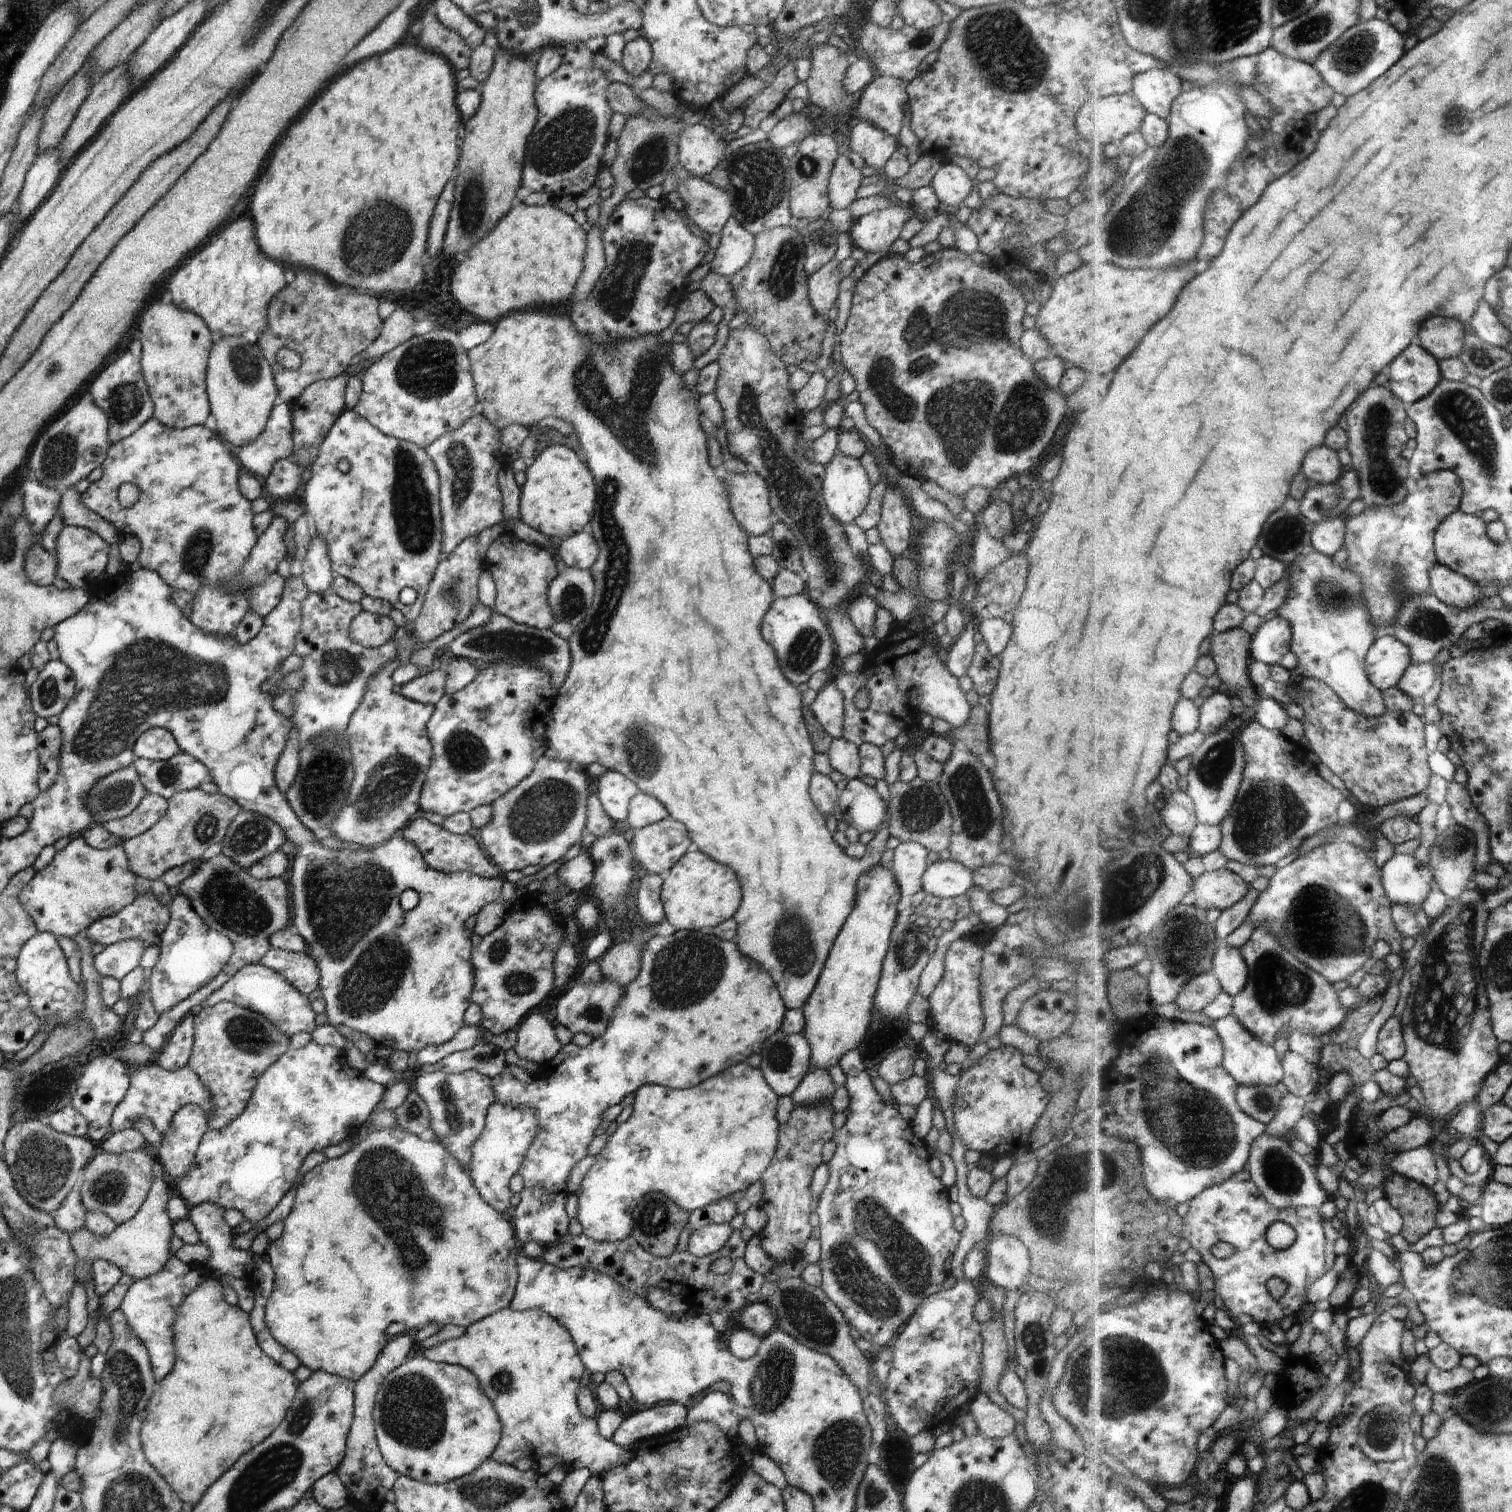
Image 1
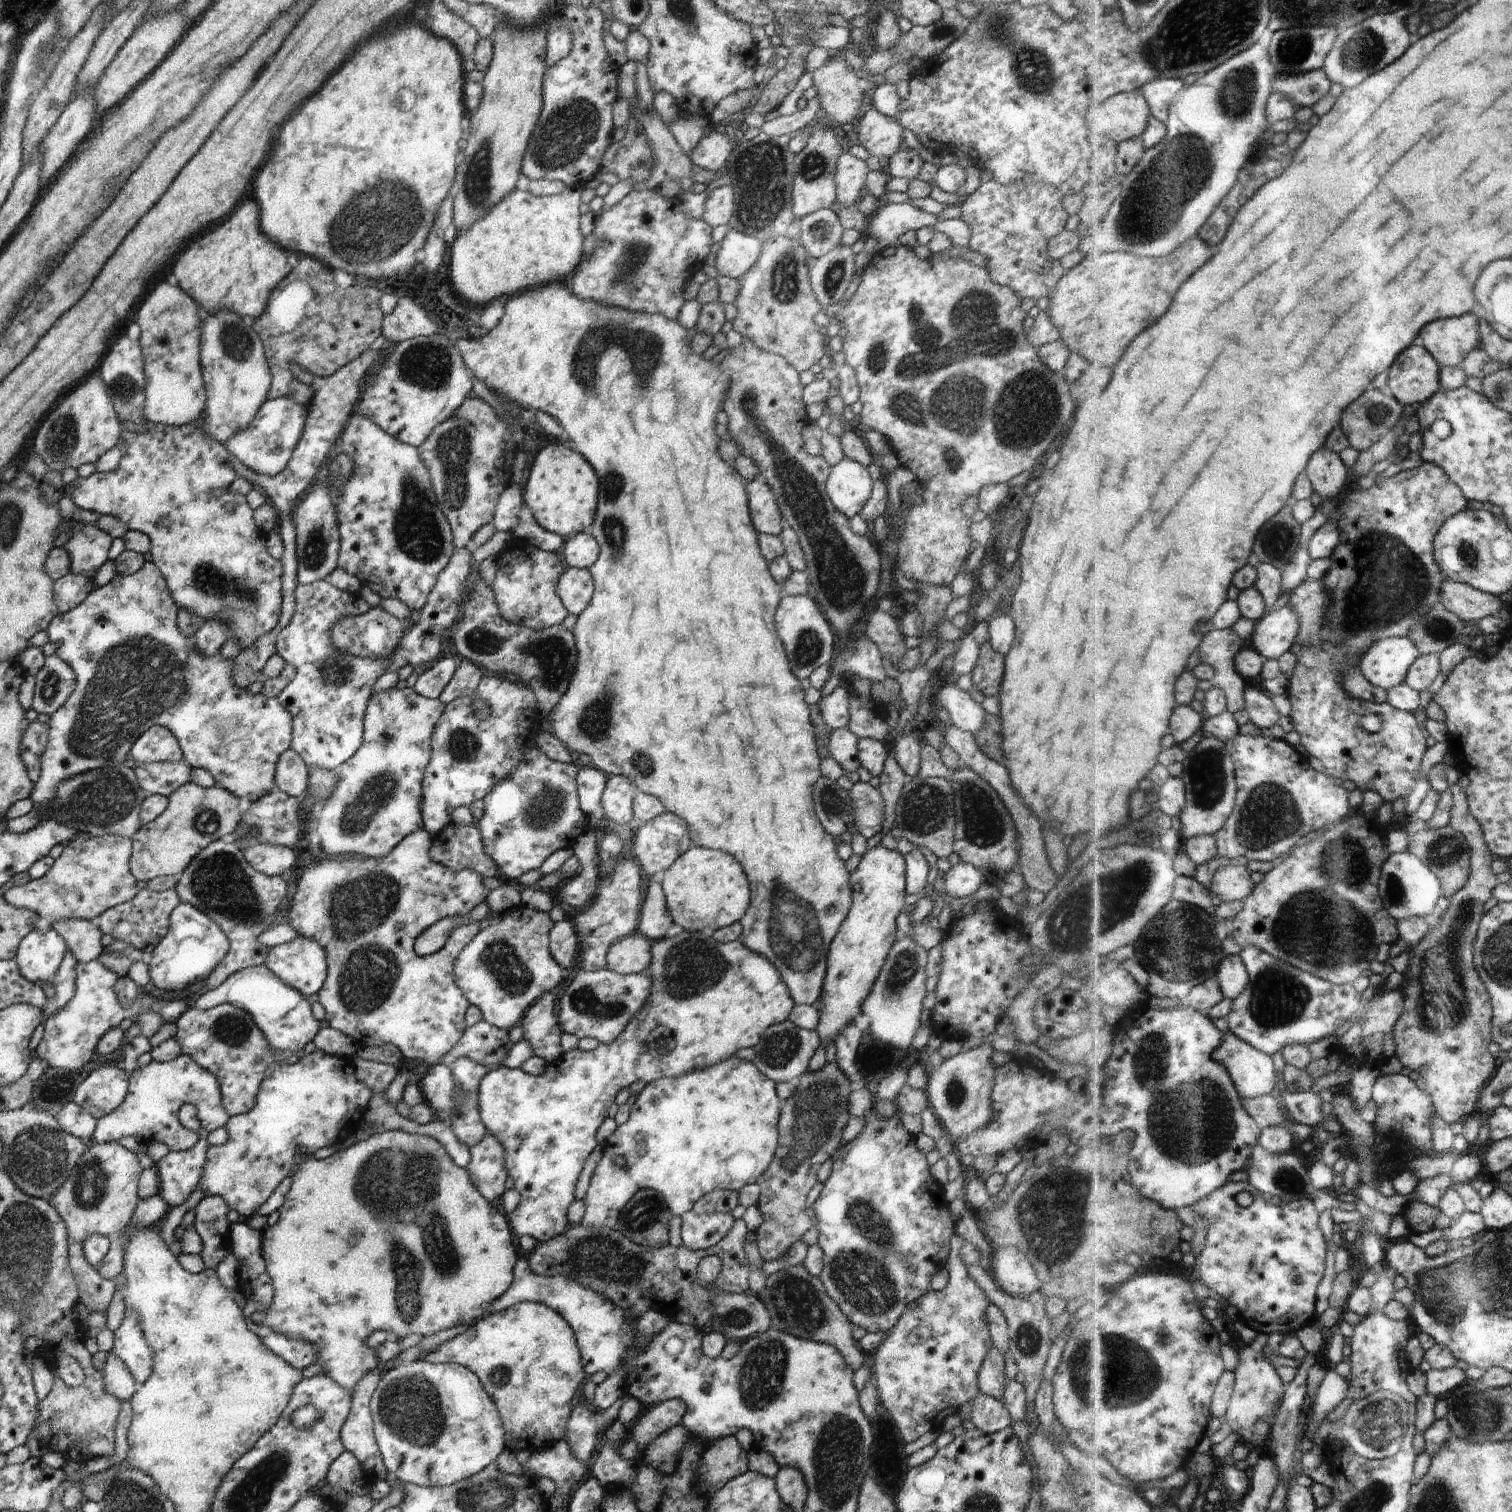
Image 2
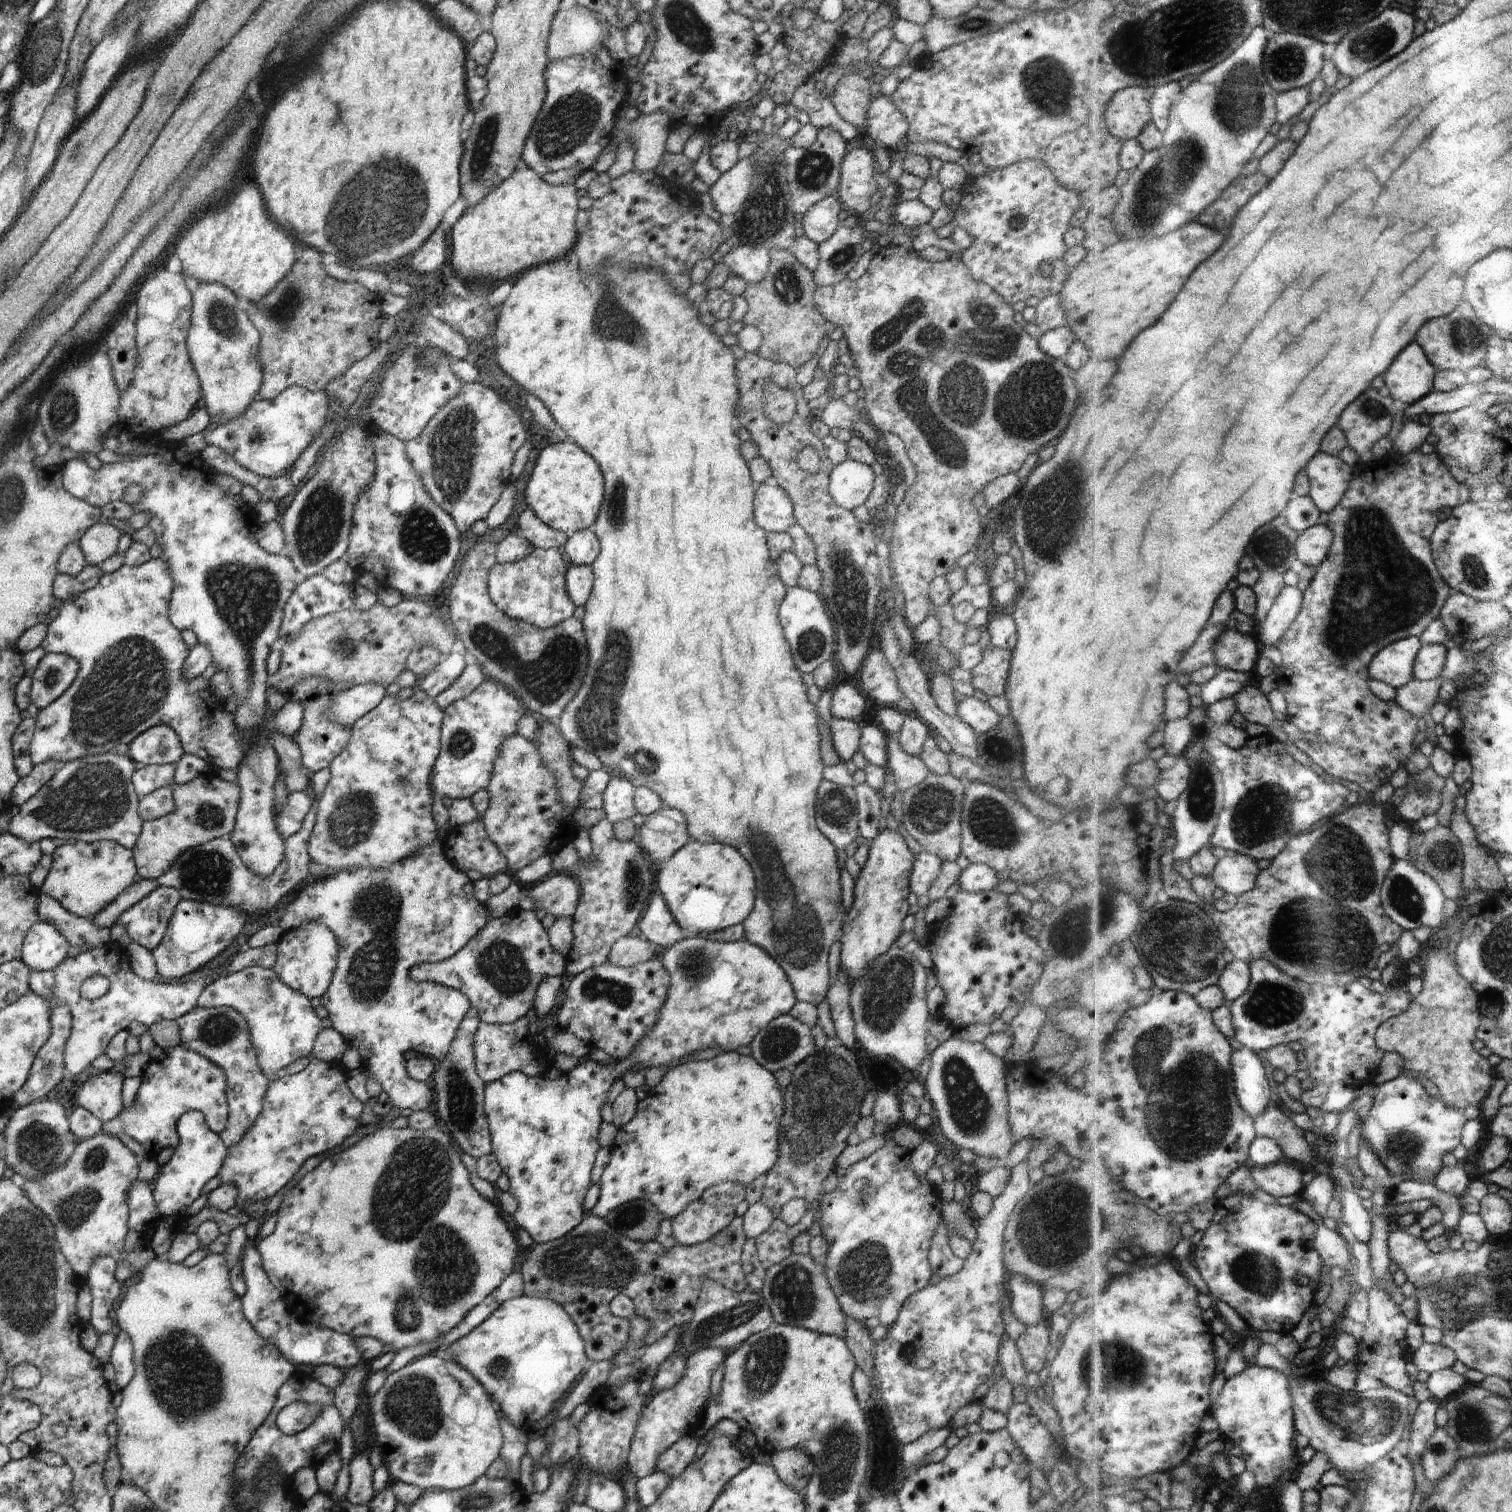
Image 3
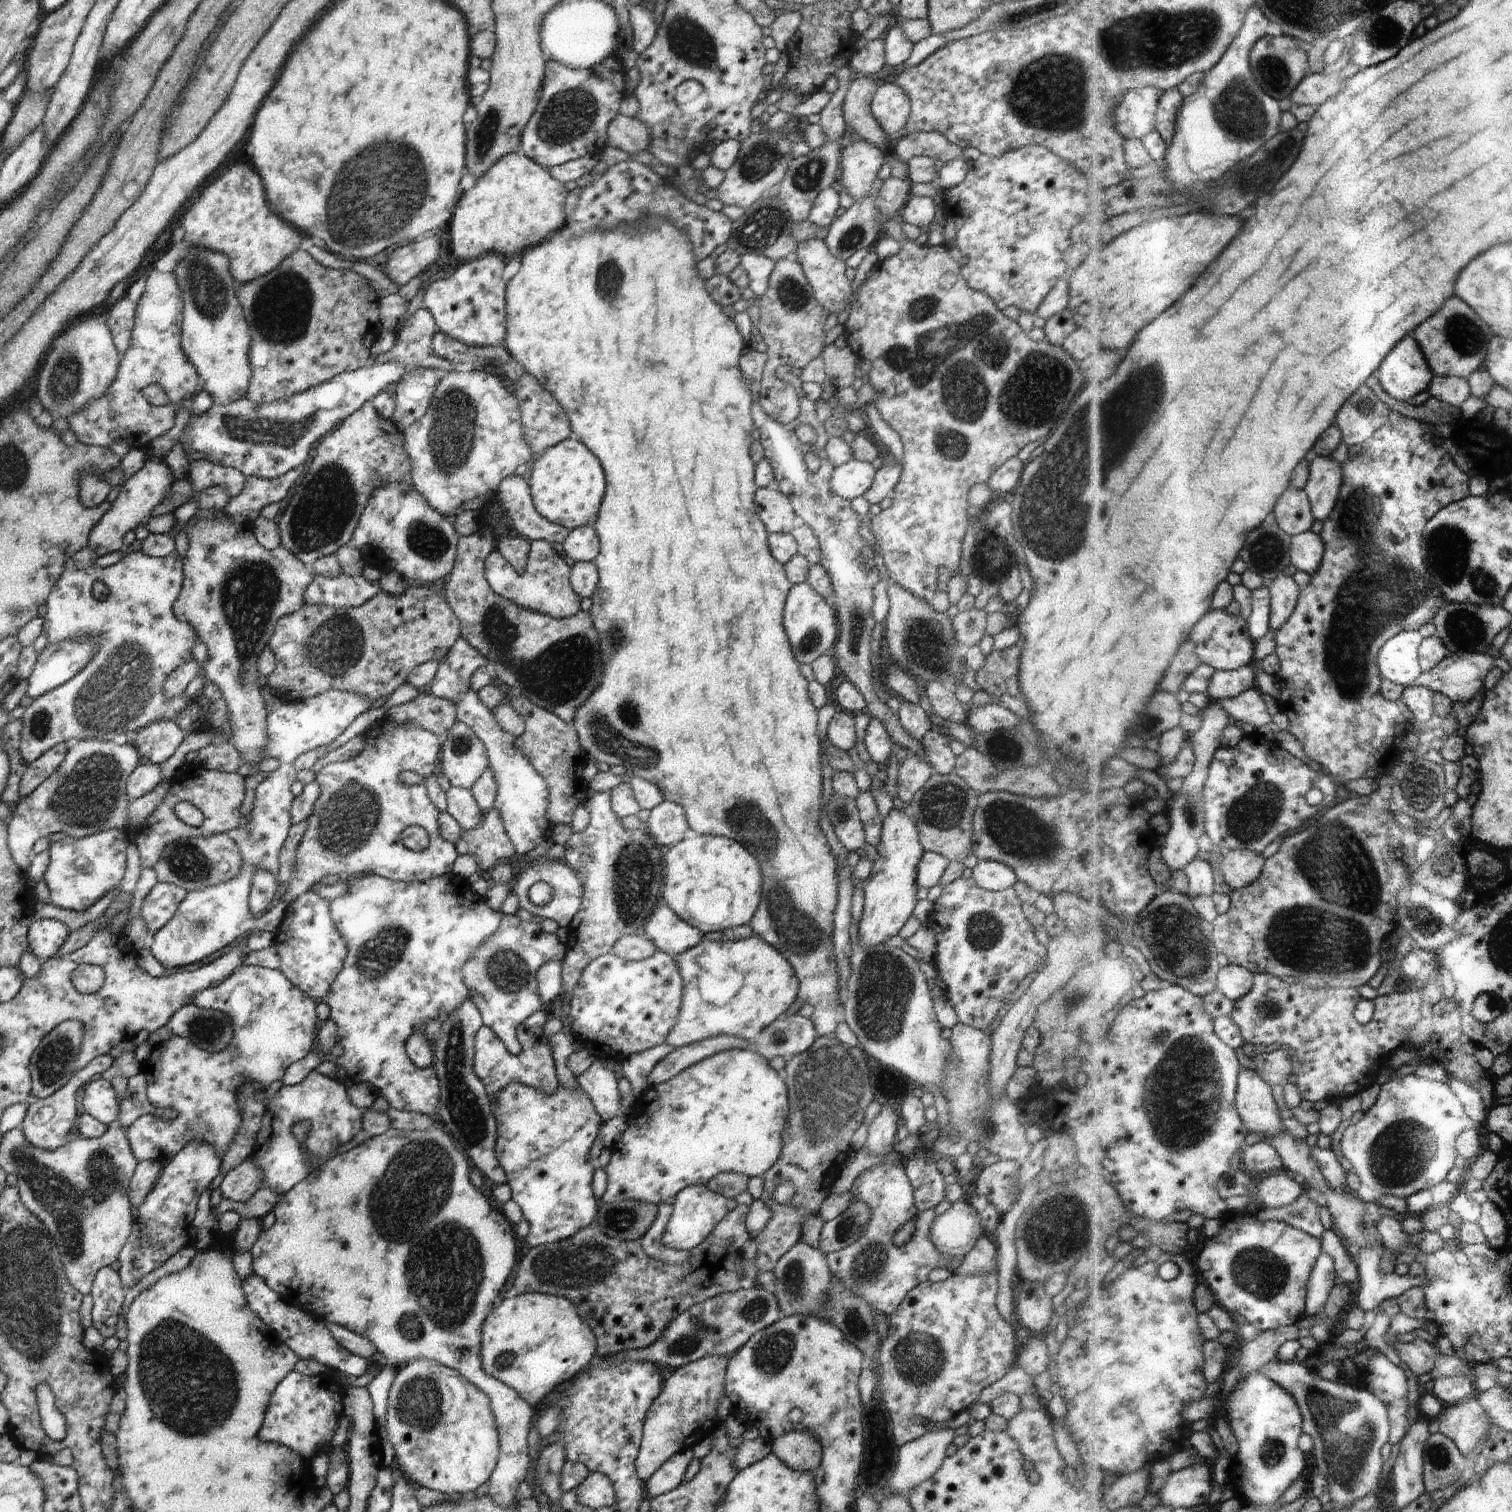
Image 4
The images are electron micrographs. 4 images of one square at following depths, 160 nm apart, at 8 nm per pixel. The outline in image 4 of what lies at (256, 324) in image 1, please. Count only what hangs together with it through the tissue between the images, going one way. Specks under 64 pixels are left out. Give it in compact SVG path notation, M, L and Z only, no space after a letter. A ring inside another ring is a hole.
M234 164L224 170L220 178L207 183L180 216L184 228L183 242L190 247L226 255L230 274L238 285L267 275L287 256L300 249L304 236L268 207L264 185L253 167Z

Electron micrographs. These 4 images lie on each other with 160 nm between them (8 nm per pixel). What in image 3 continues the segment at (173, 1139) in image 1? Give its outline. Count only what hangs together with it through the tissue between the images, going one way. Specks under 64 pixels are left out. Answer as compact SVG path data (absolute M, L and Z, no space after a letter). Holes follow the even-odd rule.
M188 1111L177 1120L176 1132L180 1142L170 1160L159 1167L159 1175L152 1184L153 1197L159 1210L159 1219L172 1217L182 1222L185 1211L204 1192L204 1185L218 1174L226 1156L226 1147L219 1136L210 1130L200 1111Z

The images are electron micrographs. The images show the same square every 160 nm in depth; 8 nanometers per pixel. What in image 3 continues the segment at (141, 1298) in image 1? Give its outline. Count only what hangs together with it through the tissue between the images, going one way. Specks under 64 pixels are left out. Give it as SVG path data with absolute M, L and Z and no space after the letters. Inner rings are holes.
M120 1331L115 1336L109 1363L114 1367L117 1386L121 1389L126 1388L134 1378L136 1367L133 1344L125 1332Z

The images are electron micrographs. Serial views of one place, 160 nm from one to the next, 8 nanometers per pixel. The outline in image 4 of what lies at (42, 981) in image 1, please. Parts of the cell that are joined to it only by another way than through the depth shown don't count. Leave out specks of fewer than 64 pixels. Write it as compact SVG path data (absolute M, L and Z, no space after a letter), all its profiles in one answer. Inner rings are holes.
M34 920L27 934L27 948L39 960L57 958L57 952L69 933L69 928L61 921Z

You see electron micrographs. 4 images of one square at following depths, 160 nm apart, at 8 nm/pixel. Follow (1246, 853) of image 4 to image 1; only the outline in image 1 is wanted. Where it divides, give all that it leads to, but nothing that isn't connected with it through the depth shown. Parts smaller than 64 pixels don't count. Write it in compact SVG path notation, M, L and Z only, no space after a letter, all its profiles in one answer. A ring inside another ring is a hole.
M1230 869L1208 871L1194 882L1193 903L1201 909L1216 908L1222 912L1242 902L1251 884Z

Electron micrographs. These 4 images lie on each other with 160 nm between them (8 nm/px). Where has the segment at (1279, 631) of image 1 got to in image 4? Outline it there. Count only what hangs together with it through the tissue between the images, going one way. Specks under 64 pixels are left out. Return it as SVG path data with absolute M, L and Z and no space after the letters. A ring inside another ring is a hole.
M1284 574L1268 585L1273 600L1271 628L1278 632L1295 614L1303 589L1293 577Z

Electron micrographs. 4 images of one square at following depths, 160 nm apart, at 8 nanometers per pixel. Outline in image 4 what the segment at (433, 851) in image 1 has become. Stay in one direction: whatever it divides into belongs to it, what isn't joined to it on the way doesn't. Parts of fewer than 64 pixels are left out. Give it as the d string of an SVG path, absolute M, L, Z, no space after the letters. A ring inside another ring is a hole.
M496 809L486 812L473 829L465 830L454 846L459 856L473 856L483 875L487 875L496 863L509 862L515 854Z

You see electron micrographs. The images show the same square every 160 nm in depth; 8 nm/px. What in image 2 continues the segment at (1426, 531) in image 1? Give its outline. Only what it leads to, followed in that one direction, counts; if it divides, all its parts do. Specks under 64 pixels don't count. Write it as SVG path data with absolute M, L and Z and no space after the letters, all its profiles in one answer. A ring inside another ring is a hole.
M1426 462L1424 466L1420 466L1420 468L1416 468L1416 470L1402 472L1400 476L1388 480L1384 486L1376 484L1369 489L1362 489L1360 486L1355 486L1355 484L1353 484L1341 497L1342 502L1336 514L1336 521L1342 531L1342 540L1332 557L1333 566L1325 575L1328 576L1328 578L1325 579L1328 580L1327 585L1329 588L1336 588L1336 590L1334 590L1336 594L1332 594L1331 592L1335 604L1329 615L1329 624L1323 633L1326 642L1330 642L1330 644L1312 647L1305 641L1300 641L1298 638L1292 650L1298 658L1298 664L1293 677L1290 678L1290 689L1287 696L1294 703L1292 718L1295 722L1297 732L1302 734L1304 746L1312 752L1312 756L1316 756L1318 760L1326 764L1326 768L1332 772L1332 776L1342 778L1344 782L1346 782L1346 780L1356 782L1356 786L1362 790L1363 794L1364 792L1368 792L1368 790L1376 790L1376 792L1380 792L1382 798L1388 802L1394 802L1394 800L1398 800L1398 798L1412 794L1412 790L1416 788L1416 784L1418 784L1420 780L1424 780L1422 760L1424 760L1424 756L1426 756L1426 752L1428 752L1428 737L1426 738L1426 736L1424 736L1424 732L1422 732L1423 724L1418 722L1418 718L1416 718L1412 712L1400 710L1388 702L1378 704L1377 702L1354 698L1343 686L1343 681L1340 678L1342 668L1360 666L1360 662L1362 662L1363 658L1367 655L1367 652L1370 651L1376 643L1379 643L1385 638L1408 637L1412 627L1419 621L1419 618L1423 617L1428 611L1431 611L1441 601L1441 588L1447 576L1443 568L1438 564L1435 555L1435 540L1436 536L1438 536L1438 532L1443 530L1443 526L1447 523L1447 520L1450 520L1452 516L1468 508L1466 496L1463 488L1458 486L1456 481L1452 482L1452 480L1450 480L1450 476L1446 474L1446 470L1442 470L1442 468L1436 466L1436 464L1428 464L1428 462Z

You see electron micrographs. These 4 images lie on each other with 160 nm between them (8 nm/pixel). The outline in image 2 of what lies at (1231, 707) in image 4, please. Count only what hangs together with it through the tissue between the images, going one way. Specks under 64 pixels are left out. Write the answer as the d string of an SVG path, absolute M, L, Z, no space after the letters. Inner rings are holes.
M1248 686L1247 688L1247 708L1252 724L1256 722L1260 728L1277 728L1282 714L1276 706L1276 702L1272 700L1272 696L1268 696L1266 690Z

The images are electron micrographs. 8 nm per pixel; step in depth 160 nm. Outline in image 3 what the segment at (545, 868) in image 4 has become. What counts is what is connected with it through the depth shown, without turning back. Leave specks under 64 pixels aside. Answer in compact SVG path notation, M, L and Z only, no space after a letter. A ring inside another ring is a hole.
M552 872L539 882L525 888L526 895L533 900L536 909L546 910L560 917L572 917L580 900L581 890L576 878L567 872Z

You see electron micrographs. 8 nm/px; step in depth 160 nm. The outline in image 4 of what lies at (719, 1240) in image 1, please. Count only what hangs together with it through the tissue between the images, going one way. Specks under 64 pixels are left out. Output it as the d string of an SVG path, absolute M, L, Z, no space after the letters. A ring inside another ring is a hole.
M692 1185L684 1188L676 1196L672 1204L673 1213L662 1234L662 1242L674 1250L690 1250L704 1242L712 1229L734 1207L738 1206L736 1199L729 1199L720 1193L711 1191L706 1185Z

